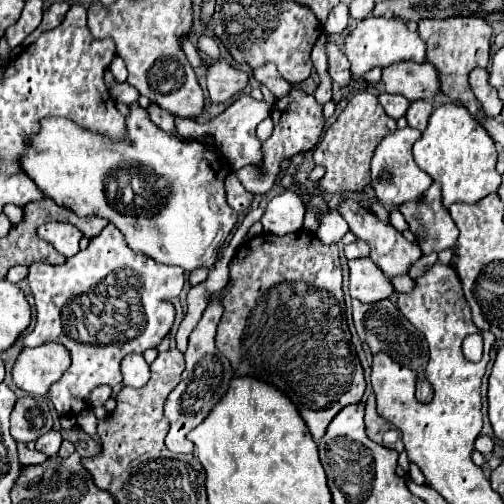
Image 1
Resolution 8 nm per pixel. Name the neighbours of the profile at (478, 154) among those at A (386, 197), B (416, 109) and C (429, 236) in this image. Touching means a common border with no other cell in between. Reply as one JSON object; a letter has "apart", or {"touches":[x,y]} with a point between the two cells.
{"A":{"touches":[416,162]},"B":{"touches":[429,118]},"C":{"touches":[441,195]}}

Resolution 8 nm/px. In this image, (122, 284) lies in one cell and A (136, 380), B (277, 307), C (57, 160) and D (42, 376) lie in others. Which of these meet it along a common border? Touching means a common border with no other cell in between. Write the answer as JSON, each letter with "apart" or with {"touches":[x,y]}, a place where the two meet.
{"A":{"touches":[122,360]},"B":"apart","C":{"touches":[142,252]},"D":{"touches":[64,347]}}

